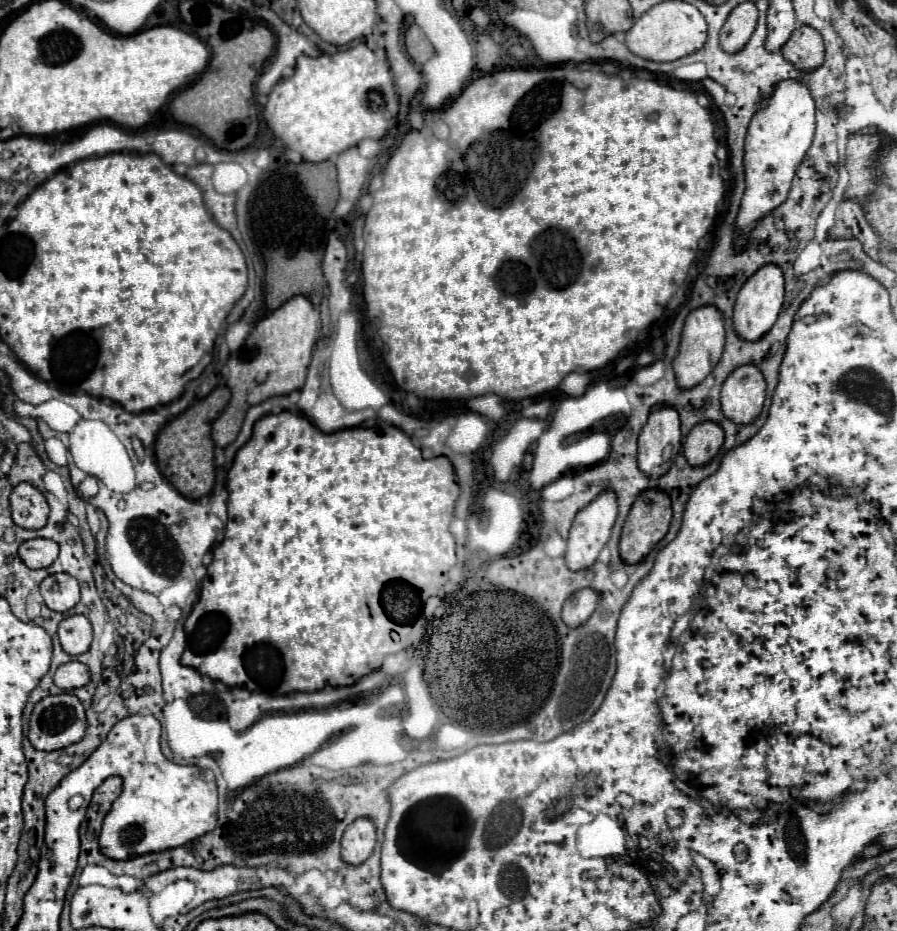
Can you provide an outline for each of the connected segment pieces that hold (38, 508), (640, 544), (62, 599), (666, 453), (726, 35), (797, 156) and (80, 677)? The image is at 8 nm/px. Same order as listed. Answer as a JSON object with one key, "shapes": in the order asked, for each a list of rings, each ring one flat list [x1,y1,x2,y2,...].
{"shapes":[[[23,482,11,492,11,512,17,526,27,530,39,530,47,524,49,504,33,484]],[[645,490,637,496,621,532,621,558,635,564,667,534,671,522,671,498,663,490]],[[53,574,41,582,41,596,47,608,67,612,79,602,79,584,69,574]],[[657,404,653,412,649,412,649,420,645,422,641,436,639,436,639,468,647,476,661,476,669,470,675,456,681,452,681,420,675,408,669,408,667,404]],[[753,2,739,4,733,8,733,12,727,16,723,28,721,28,721,48,729,54,739,52,751,38,753,30,757,26,757,8]],[[781,80,775,84,773,92,765,96,755,112,745,140,745,194,741,200,741,210,737,214,737,248,747,244,749,230,769,214,773,208,785,202,791,188,791,180,801,164,805,152,811,146,815,132,815,100,811,90,801,80]],[[71,660,67,664,63,664,61,668,57,668,55,672,55,684,61,688,61,690,75,690,75,688,81,688,85,684,89,684,91,680,91,674,89,674,89,668,77,660]]]}

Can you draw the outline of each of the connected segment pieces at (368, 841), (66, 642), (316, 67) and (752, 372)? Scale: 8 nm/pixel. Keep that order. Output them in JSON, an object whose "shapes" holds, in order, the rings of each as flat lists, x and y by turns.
{"shapes":[[[357,818,351,822,341,840,341,856,347,864,365,862,377,842,377,828,369,818]],[[69,616,59,624,59,640,67,654,79,656,89,650,93,640,93,628,91,622,85,616]],[[357,44,349,50,341,50,335,54,321,54,317,58,299,56,295,74,279,80,269,94,269,102,265,104,265,120,273,134,283,140,289,148,297,150,303,160,323,162,329,156,339,154,363,138,383,138,389,122,397,116,399,96,393,82,391,66,387,60,379,60,367,44]],[[755,364,737,366,721,388,721,410,723,414,737,422,753,422,765,402,765,378]]]}

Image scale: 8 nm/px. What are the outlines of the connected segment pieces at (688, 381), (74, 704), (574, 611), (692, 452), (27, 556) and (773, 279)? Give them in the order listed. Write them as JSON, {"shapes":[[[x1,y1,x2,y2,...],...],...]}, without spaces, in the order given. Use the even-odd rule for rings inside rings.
{"shapes":[[[711,304,691,310,689,316,687,316,687,320,685,320,679,354,673,360,673,370,675,370,675,376,677,376,677,384,681,388,691,388,691,386,699,384,717,366,717,360,721,358,723,348,725,348,723,312,719,308,713,308]],[[57,694,57,696,47,696,39,700,31,712,29,720,29,740,33,748,37,750,61,750,67,748,75,742,79,742,85,736,87,730,87,720,85,720,85,708,79,702,77,696,73,694]],[[591,588,577,590,573,596,569,596,569,600,565,600,563,622,567,626,573,626,573,628,583,624,593,614,597,600,599,600,599,596,595,590,591,590]],[[705,420,697,424,683,446,683,454,691,466,707,464,721,448,723,444,723,428,719,424,713,424,711,420]],[[47,538,27,540,19,548,19,556,29,568,49,568,59,556,59,544]],[[765,264,765,268,759,268,739,290,735,312,733,312,735,332,745,340,757,340,765,332,769,332,769,328,775,324,781,312,783,294,785,294,785,278,781,268,777,268,777,264]]]}

